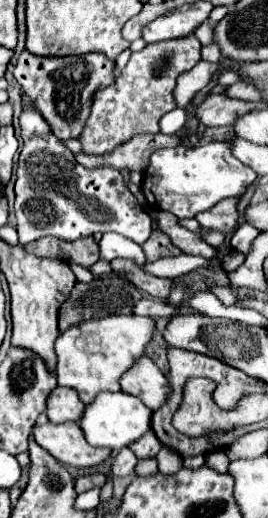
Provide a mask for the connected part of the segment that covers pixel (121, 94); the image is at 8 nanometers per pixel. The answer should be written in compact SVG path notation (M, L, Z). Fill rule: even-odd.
M196 37L190 39L172 39L164 43L146 45L142 51L132 53L128 65L118 75L114 85L100 89L94 97L92 113L88 123L80 135L80 143L84 153L104 155L116 149L120 143L130 141L140 133L158 133L158 121L164 113L176 107L174 87L180 73L192 69L200 57L200 41Z

